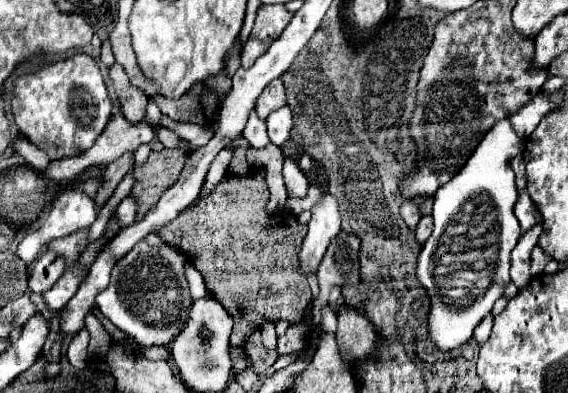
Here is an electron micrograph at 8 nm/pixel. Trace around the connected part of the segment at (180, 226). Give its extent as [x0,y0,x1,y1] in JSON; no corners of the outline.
[156,169,312,347]

